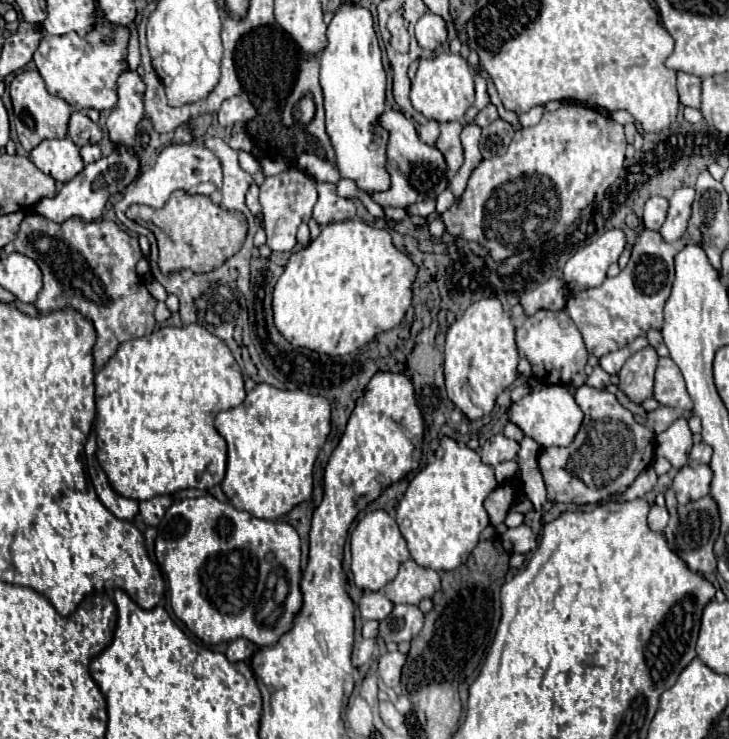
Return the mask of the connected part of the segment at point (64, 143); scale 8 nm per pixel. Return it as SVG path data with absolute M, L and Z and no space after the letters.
M70 137L40 141L30 151L30 159L42 173L62 183L74 179L84 169L78 147L70 141Z

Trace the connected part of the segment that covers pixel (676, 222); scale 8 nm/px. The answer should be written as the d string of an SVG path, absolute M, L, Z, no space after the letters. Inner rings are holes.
M680 187L672 195L668 217L660 227L660 235L666 243L678 243L682 239L682 233L686 233L692 201L694 201L694 189L690 187Z

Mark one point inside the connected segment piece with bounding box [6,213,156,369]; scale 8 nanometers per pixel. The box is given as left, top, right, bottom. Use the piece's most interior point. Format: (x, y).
(90, 265)

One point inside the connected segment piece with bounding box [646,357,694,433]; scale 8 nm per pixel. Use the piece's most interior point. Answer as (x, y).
(669, 390)

